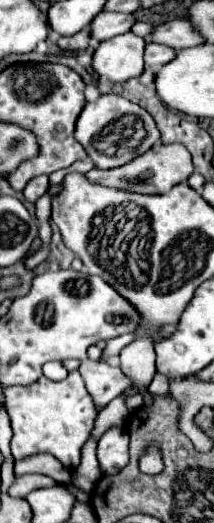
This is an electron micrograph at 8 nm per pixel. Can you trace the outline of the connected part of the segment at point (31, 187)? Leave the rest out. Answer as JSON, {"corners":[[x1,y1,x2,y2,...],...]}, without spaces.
{"corners":[[37,176,33,180,29,180,29,184,23,190,23,196,27,202,35,202,37,198,41,198,45,192,49,190,49,176]]}

